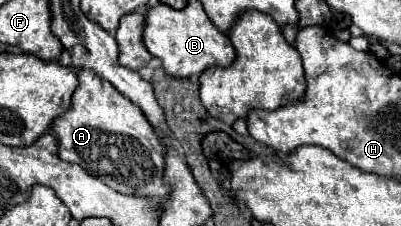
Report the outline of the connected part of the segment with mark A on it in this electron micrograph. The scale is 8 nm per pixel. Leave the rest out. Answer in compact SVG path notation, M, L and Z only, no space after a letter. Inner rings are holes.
M89 69L79 71L79 87L73 93L73 107L53 121L53 133L59 141L59 157L77 163L111 189L125 195L149 195L165 201L169 185L163 179L165 153L163 143L145 119L141 107L125 99L111 83Z

